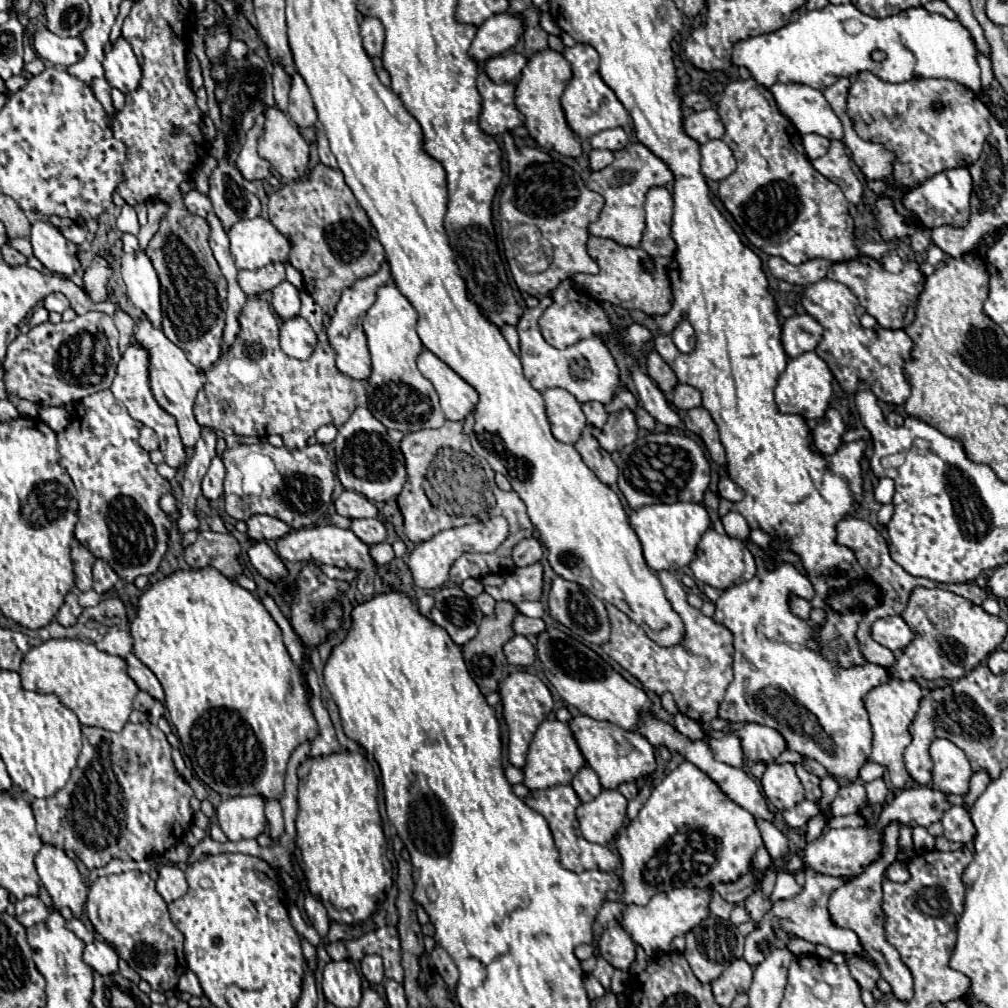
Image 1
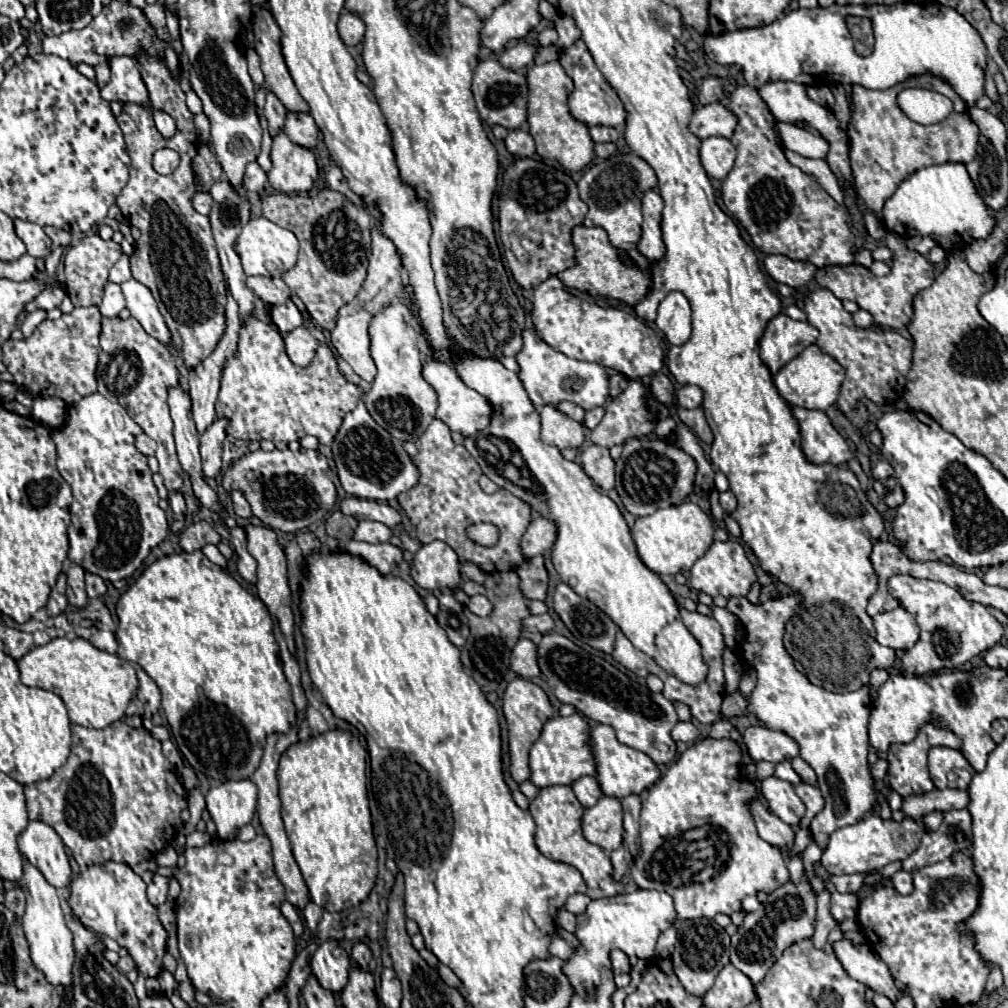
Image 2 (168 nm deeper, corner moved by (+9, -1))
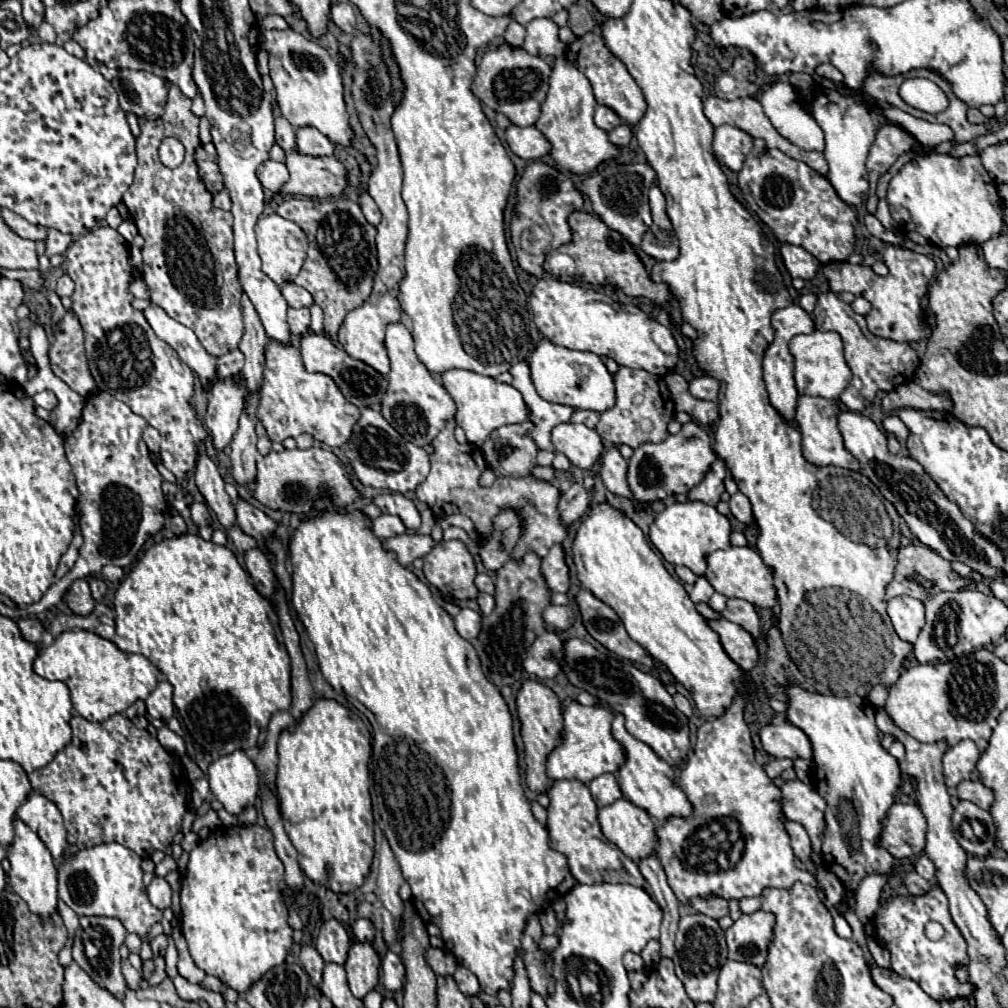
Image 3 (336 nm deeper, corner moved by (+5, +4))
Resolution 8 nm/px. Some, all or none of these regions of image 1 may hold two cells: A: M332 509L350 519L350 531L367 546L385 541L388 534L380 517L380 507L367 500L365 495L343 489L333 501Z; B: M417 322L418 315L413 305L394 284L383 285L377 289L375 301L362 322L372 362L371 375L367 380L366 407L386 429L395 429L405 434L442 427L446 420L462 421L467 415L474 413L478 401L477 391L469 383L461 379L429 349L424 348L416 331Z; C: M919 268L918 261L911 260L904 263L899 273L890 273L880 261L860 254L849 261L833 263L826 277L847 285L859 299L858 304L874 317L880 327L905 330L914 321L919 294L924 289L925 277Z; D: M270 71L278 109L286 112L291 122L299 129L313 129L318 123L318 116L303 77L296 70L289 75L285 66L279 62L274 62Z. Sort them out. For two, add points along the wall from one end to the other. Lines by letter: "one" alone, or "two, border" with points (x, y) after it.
A: two, border (379, 517), (364, 517), (350, 519)
B: two, border (424, 348), (415, 359), (416, 366), (418, 371), (432, 385), (446, 419)
C: one
D: two, border (289, 75), (288, 93), (286, 111)

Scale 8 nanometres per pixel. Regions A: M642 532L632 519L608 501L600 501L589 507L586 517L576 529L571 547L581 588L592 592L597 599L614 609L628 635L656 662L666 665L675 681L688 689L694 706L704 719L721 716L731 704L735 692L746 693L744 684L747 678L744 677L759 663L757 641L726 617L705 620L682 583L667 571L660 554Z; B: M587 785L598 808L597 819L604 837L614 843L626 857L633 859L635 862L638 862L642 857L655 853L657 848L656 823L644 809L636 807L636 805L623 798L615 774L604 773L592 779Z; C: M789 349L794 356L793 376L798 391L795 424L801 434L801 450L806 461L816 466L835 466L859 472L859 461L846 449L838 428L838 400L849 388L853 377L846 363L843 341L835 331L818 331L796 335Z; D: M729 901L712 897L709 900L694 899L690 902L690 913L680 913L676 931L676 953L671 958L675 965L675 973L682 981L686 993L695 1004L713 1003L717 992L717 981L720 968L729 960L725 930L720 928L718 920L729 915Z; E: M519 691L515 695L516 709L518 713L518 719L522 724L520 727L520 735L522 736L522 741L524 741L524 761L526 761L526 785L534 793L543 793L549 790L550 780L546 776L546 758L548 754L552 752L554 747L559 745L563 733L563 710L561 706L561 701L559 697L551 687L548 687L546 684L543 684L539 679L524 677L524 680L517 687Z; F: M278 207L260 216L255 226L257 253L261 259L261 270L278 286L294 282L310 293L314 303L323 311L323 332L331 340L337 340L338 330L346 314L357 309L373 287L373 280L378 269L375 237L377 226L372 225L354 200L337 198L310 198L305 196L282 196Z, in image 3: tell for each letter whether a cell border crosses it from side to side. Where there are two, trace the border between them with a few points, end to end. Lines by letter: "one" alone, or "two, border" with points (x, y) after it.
A: two, border (706, 620), (705, 623), (717, 635), (725, 654), (746, 674)
B: two, border (622, 798), (618, 797), (609, 804), (598, 808)
C: two, border (799, 396), (822, 396), (837, 401)
D: two, border (690, 909), (695, 909), (717, 920)
E: one
F: two, border (273, 210), (283, 218), (293, 220), (299, 226), (308, 242), (306, 256), (293, 281)

